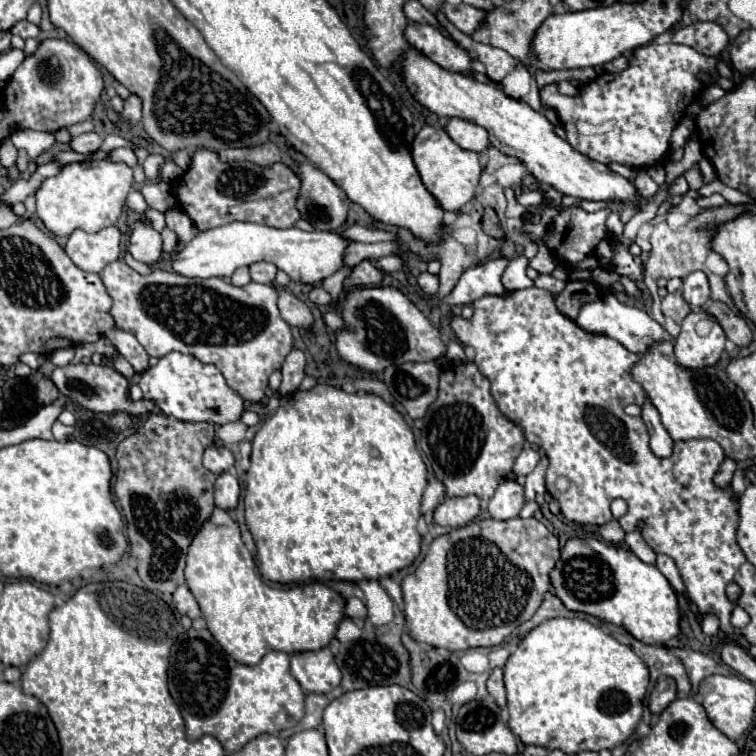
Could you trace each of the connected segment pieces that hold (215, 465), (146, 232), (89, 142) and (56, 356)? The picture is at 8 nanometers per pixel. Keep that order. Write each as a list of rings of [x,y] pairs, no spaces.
[[[210,446],[206,448],[204,452],[204,466],[212,472],[212,474],[222,474],[222,472],[228,472],[232,470],[234,466],[234,456],[228,448],[224,446]]]
[[[138,220],[130,230],[130,252],[144,264],[156,264],[162,254],[162,238],[146,220]]]
[[[88,132],[88,134],[76,136],[76,138],[72,138],[72,142],[70,142],[70,148],[72,148],[74,152],[80,152],[80,154],[92,154],[92,152],[96,152],[100,146],[102,146],[102,138],[100,138],[96,132]]]
[[[70,346],[70,348],[54,350],[54,352],[48,356],[48,360],[50,360],[52,364],[70,364],[72,358],[74,358],[74,348],[72,348],[72,346]]]

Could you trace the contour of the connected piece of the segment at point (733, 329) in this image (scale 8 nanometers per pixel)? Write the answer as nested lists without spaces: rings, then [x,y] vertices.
[[[714,302],[708,312],[720,322],[728,340],[732,340],[736,346],[748,346],[752,342],[752,330],[746,320],[740,314],[734,314],[724,302]]]

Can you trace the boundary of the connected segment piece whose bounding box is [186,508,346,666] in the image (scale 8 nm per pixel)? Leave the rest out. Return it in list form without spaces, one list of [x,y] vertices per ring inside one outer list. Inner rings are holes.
[[[220,508],[214,510],[212,518],[190,544],[186,586],[200,604],[216,642],[230,658],[246,666],[258,664],[270,650],[286,654],[322,650],[336,638],[338,624],[346,618],[346,600],[322,582],[292,586],[288,590],[266,586],[256,572],[252,554],[240,538],[238,524]]]

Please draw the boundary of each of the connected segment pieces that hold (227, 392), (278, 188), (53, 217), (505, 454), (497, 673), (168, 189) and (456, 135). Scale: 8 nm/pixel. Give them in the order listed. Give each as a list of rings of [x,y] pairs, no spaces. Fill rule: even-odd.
[[[170,352],[166,356],[162,356],[158,360],[156,366],[148,368],[138,382],[142,390],[143,398],[152,400],[152,402],[164,402],[164,414],[166,416],[174,416],[178,420],[184,422],[208,422],[214,426],[224,426],[228,422],[236,422],[240,420],[242,412],[244,412],[244,400],[240,398],[240,394],[236,394],[224,380],[222,372],[214,366],[214,364],[204,364],[198,358],[194,358],[192,354],[180,354],[180,352]]]
[[[206,148],[194,152],[192,166],[188,174],[182,176],[176,190],[178,202],[198,230],[216,228],[234,220],[258,222],[272,228],[292,228],[300,218],[296,210],[298,192],[300,178],[286,164],[274,164],[270,168],[260,168],[252,162],[244,162],[242,166],[236,166],[236,162],[224,164],[218,160],[216,152]]]
[[[100,160],[88,166],[78,162],[66,164],[58,176],[46,178],[36,192],[36,216],[54,236],[70,236],[78,228],[88,234],[100,232],[102,228],[116,226],[132,182],[132,168],[120,162]]]
[[[450,364],[442,370],[440,392],[436,402],[424,416],[424,440],[428,444],[426,456],[438,480],[444,482],[448,496],[474,494],[482,500],[492,498],[502,478],[512,472],[514,460],[524,446],[522,430],[510,422],[496,406],[488,378],[476,364]]]
[[[502,668],[492,670],[492,674],[488,678],[488,692],[494,696],[494,700],[500,708],[506,708],[506,690],[504,690],[504,680],[502,680]]]
[[[162,180],[160,182],[146,182],[142,188],[142,194],[146,198],[146,204],[154,210],[166,212],[172,206],[176,206],[176,196],[174,196],[172,186]]]
[[[450,118],[448,126],[446,126],[446,132],[464,150],[482,152],[482,150],[486,150],[490,146],[488,132],[482,126],[472,124],[468,120],[462,120],[462,118]]]

